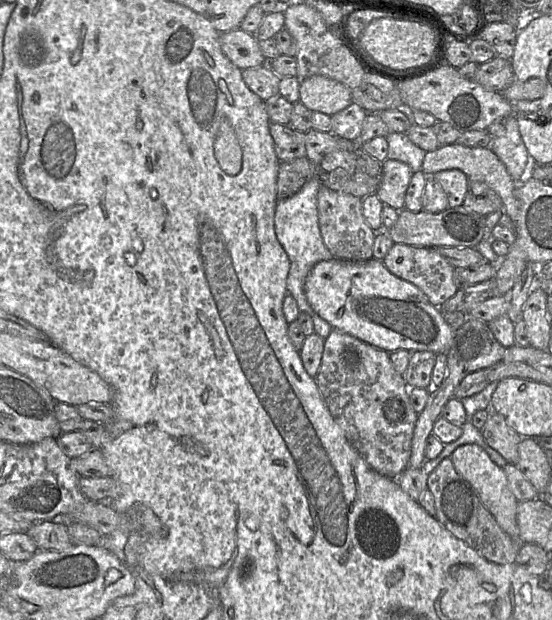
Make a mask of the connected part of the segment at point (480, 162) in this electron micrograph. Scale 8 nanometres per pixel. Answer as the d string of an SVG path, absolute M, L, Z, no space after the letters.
M452 143L440 145L437 149L426 152L422 164L422 171L427 176L433 176L437 172L450 169L459 169L469 179L483 182L493 189L503 202L503 211L517 225L519 202L515 196L515 189L519 183L513 180L503 162L490 147L468 147L462 144Z

